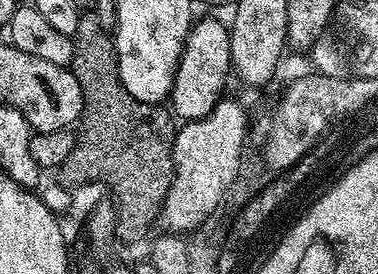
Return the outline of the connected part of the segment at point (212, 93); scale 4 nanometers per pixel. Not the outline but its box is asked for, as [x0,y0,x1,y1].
[168,18,231,121]

